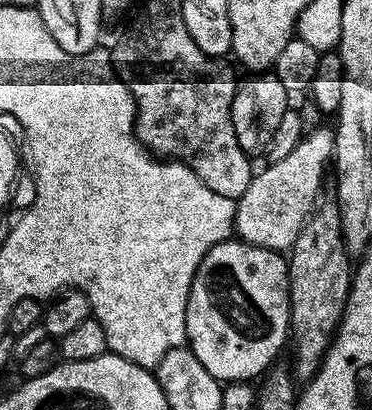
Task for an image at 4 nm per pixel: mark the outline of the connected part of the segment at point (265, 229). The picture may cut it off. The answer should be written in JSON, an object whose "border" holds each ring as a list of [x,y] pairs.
{"border":[[[321,127],[305,132],[289,153],[277,156],[277,161],[261,173],[259,170],[236,201],[235,236],[263,249],[290,250],[321,200],[320,188],[324,185],[324,172],[329,172],[332,164],[333,151],[334,132]]]}

